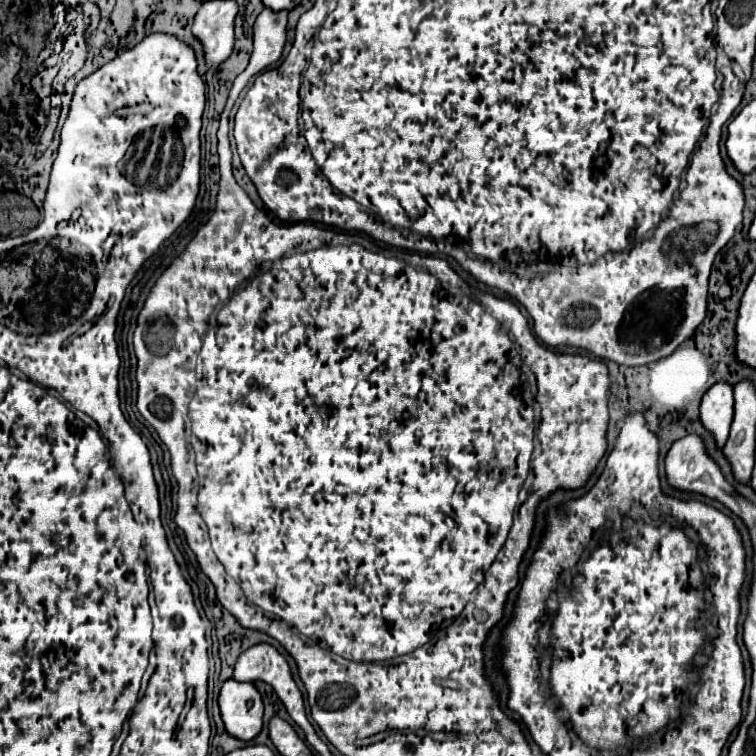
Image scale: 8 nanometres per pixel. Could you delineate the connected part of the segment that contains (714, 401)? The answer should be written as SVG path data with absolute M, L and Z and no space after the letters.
M719 382L711 386L699 406L701 424L713 436L715 446L723 448L729 436L729 426L733 420L733 396L731 386L727 382Z

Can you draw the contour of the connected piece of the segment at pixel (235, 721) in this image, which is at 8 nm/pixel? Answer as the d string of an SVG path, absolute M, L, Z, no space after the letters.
M227 680L219 692L219 710L227 734L249 742L263 728L263 702L257 688L249 682Z

